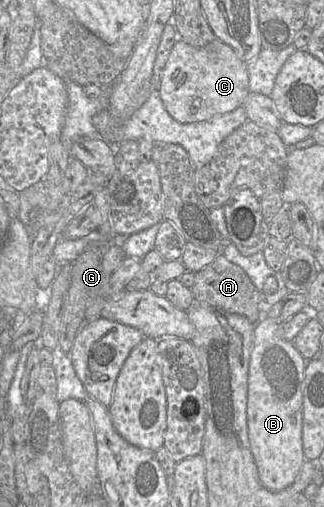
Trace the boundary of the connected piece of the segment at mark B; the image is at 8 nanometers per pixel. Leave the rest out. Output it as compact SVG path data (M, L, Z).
M266 315L254 325L248 374L248 436L259 478L273 491L290 486L306 461L302 441L306 364L294 345L281 336L280 325Z

